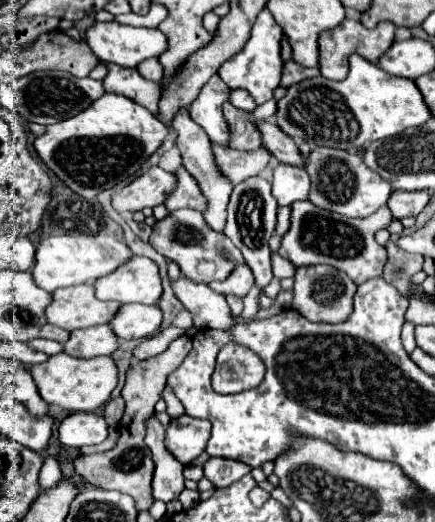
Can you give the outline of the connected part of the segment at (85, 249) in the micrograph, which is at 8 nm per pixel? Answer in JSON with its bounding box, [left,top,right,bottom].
[32,236,132,292]

